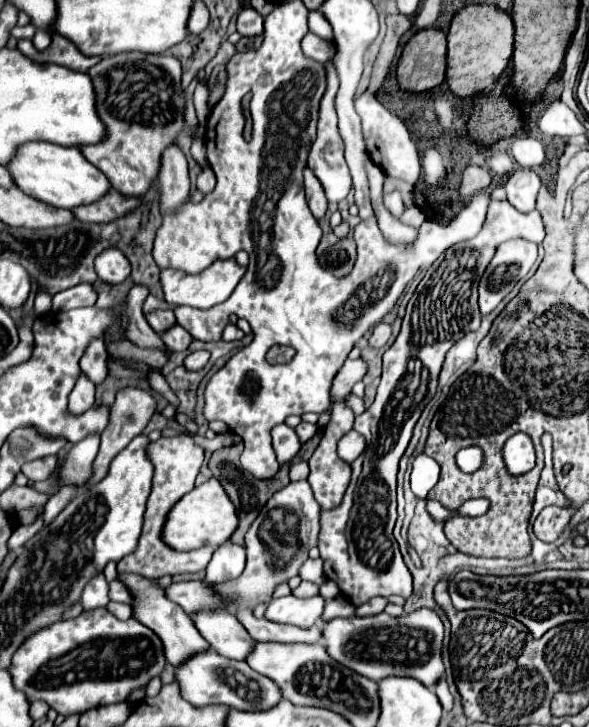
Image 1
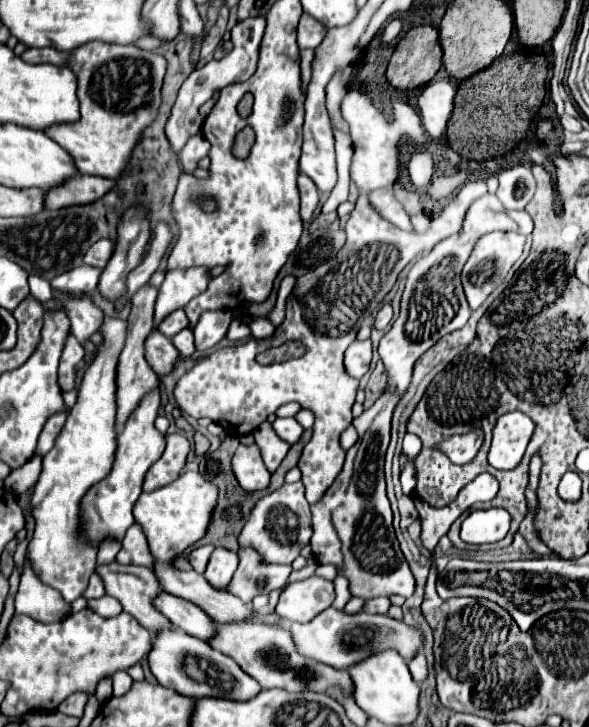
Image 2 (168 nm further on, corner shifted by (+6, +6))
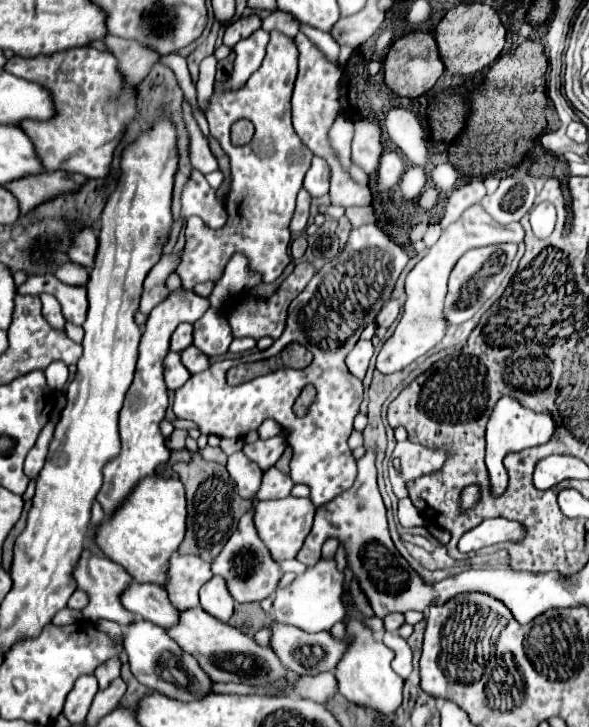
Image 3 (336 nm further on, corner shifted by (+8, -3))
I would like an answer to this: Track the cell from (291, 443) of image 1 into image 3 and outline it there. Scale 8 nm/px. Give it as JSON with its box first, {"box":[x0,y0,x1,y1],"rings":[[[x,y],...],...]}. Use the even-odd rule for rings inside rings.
{"box":[257,466,293,500],"rings":[[[271,466],[263,474],[263,484],[261,484],[257,498],[259,500],[287,498],[291,494],[291,488],[293,488],[293,480],[289,476],[285,476],[281,470],[277,470],[275,466]]]}

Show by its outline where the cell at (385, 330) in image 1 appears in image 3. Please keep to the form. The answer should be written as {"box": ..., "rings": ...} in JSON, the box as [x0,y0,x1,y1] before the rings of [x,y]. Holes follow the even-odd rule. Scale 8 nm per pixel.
{"box":[377,300,399,328],"rings":[[[389,300],[389,302],[385,302],[385,306],[381,308],[381,312],[379,312],[379,316],[377,316],[379,326],[389,328],[389,326],[393,324],[393,320],[397,318],[397,312],[399,312],[399,302],[397,302],[397,300]]]}

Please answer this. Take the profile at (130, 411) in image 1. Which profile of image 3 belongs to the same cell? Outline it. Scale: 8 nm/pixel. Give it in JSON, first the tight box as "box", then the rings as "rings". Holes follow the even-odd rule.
{"box":[139,254,179,314],"rings":[[[169,254],[169,256],[161,256],[161,260],[151,268],[151,272],[145,278],[143,294],[141,294],[139,310],[143,314],[149,314],[161,300],[165,300],[165,296],[169,294],[169,290],[165,288],[165,280],[177,268],[177,264],[179,264],[179,256]]]}

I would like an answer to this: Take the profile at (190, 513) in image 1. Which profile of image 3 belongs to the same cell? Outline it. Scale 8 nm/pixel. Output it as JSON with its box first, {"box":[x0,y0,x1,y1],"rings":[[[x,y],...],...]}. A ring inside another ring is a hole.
{"box":[95,476,187,588],"rings":[[[149,476],[137,484],[129,500],[117,510],[115,516],[105,518],[97,528],[95,542],[101,552],[121,564],[135,582],[157,584],[167,588],[169,584],[169,560],[171,554],[185,540],[187,530],[187,498],[185,486],[179,478]]]}

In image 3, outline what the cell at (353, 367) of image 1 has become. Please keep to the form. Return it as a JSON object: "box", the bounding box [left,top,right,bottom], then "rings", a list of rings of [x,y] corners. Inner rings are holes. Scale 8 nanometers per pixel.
{"box":[345,340,373,380],"rings":[[[359,340],[355,344],[355,348],[347,354],[345,364],[347,364],[351,374],[355,374],[359,380],[363,380],[365,374],[367,374],[367,366],[369,366],[371,356],[373,356],[373,344],[371,344],[371,340]]]}

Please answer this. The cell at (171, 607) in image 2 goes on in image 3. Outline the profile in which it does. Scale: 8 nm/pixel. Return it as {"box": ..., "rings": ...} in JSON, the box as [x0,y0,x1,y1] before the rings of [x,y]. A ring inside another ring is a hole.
{"box":[123,582,181,628],"rings":[[[133,582],[131,588],[123,592],[123,606],[135,616],[149,620],[161,628],[173,628],[181,612],[171,604],[165,590],[155,588],[155,584],[137,584]]]}

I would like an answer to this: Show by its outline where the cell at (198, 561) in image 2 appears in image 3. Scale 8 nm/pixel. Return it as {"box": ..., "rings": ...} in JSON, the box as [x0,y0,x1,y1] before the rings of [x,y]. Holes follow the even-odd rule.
{"box":[167,554,213,610],"rings":[[[173,554],[171,566],[171,582],[167,588],[169,600],[179,610],[191,608],[199,604],[199,588],[213,576],[211,564],[201,560],[199,556],[179,556]]]}

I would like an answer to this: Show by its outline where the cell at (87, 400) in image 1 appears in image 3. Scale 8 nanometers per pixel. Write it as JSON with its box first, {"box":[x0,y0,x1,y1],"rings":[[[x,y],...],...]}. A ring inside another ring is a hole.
{"box":[39,296,65,332],"rings":[[[39,296],[39,298],[43,302],[43,316],[51,324],[51,328],[57,328],[57,330],[65,332],[65,318],[61,314],[61,306],[55,300],[55,296]]]}

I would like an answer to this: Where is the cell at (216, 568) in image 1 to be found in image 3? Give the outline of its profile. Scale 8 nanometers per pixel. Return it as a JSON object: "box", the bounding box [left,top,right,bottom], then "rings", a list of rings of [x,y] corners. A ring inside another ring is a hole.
{"box":[201,576,233,622],"rings":[[[213,576],[201,588],[201,606],[205,612],[213,614],[217,620],[227,622],[233,614],[233,598],[229,596],[225,578]]]}

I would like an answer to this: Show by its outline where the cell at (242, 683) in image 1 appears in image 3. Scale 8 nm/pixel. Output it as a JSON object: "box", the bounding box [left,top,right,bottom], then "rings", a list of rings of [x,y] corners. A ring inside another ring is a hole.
{"box":[125,618,215,702],"rings":[[[137,618],[127,628],[127,632],[125,632],[125,652],[129,656],[133,676],[141,684],[145,684],[147,688],[151,688],[159,694],[165,694],[165,696],[181,700],[181,702],[193,702],[193,700],[199,700],[199,698],[213,692],[215,682],[199,666],[199,662],[189,652],[181,650],[179,644],[173,638],[169,638],[169,634],[165,634],[163,628],[151,624],[151,622]]]}

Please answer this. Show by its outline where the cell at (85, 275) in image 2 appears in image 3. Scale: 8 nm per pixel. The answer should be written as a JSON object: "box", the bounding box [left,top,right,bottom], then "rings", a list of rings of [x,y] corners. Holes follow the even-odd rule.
{"box":[55,262,89,286],"rings":[[[73,262],[65,264],[65,268],[59,268],[55,272],[55,276],[61,282],[69,284],[69,286],[87,286],[87,282],[89,282],[89,270],[87,268],[81,268],[81,266],[73,264]]]}

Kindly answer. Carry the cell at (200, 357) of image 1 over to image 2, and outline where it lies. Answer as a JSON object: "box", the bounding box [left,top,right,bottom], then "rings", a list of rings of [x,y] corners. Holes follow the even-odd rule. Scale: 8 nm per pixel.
{"box":[193,309,233,351],"rings":[[[231,309],[201,313],[201,317],[199,317],[199,321],[193,329],[197,351],[205,351],[205,349],[215,347],[225,337],[231,321],[233,321],[233,311]]]}

